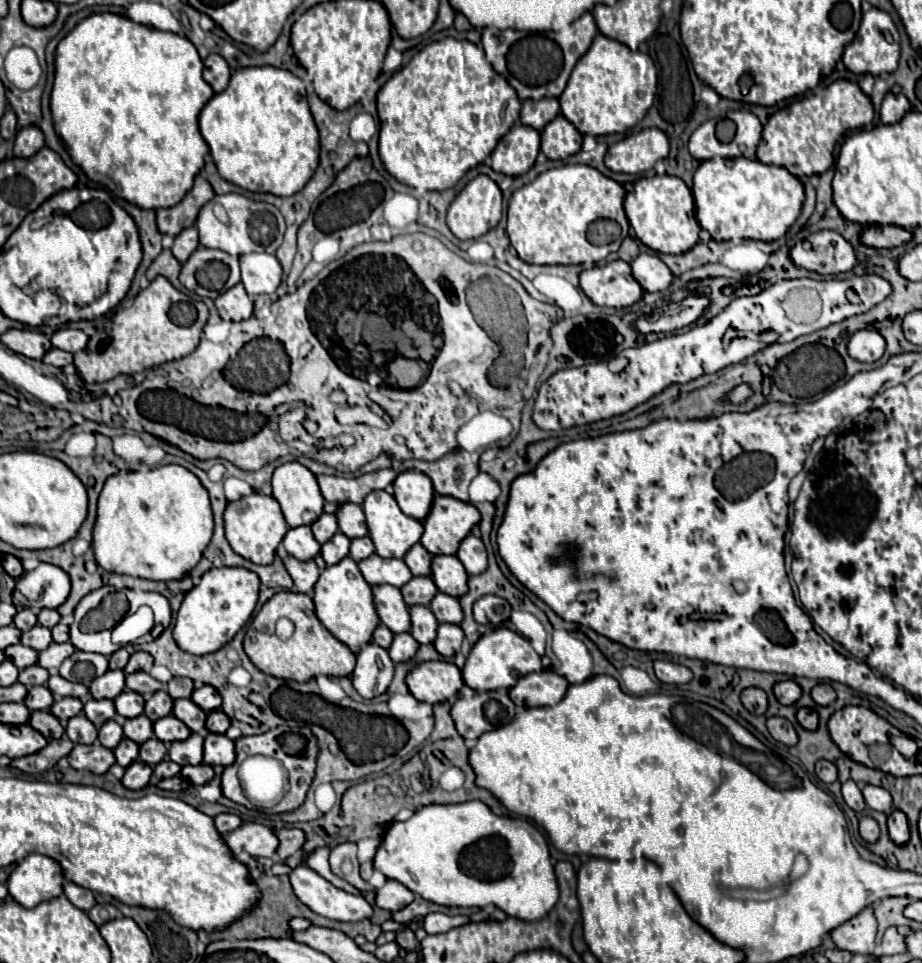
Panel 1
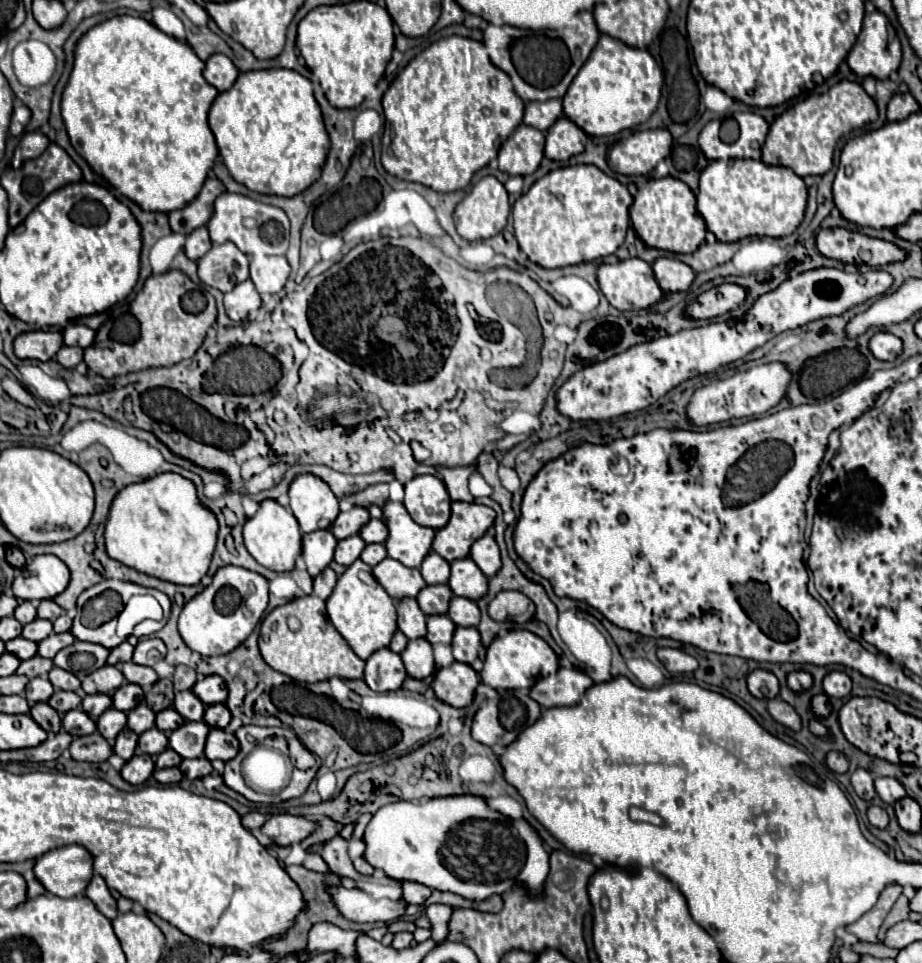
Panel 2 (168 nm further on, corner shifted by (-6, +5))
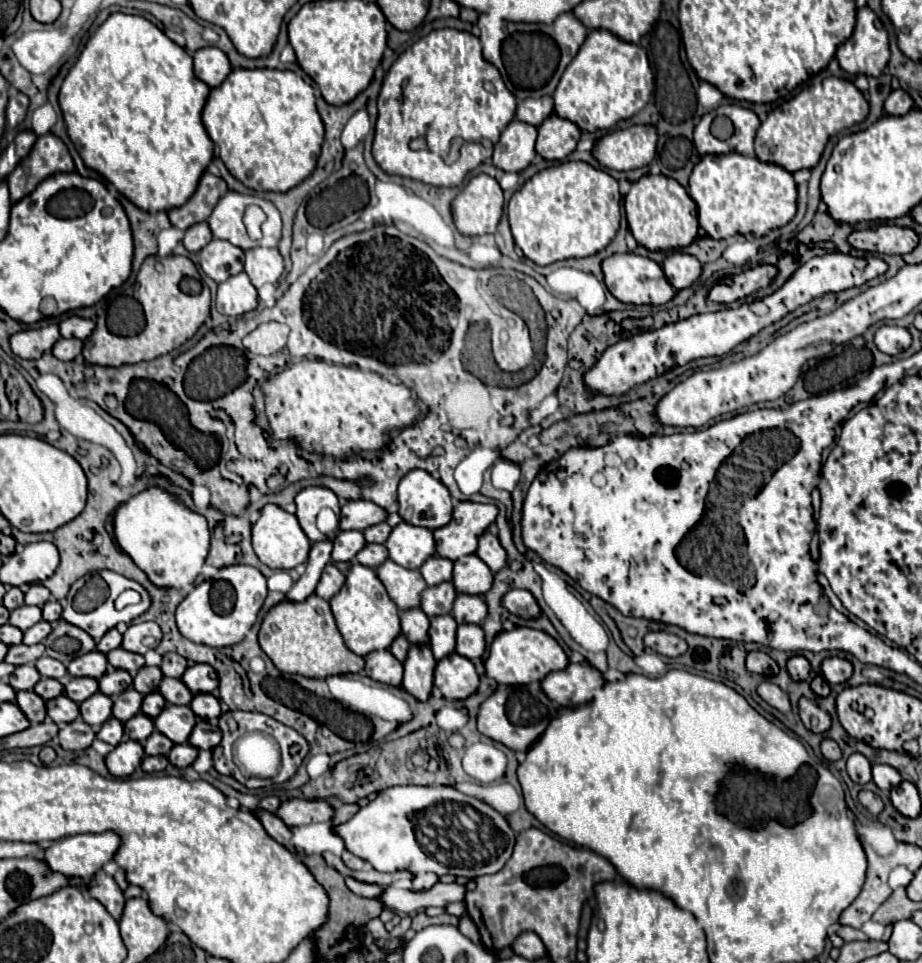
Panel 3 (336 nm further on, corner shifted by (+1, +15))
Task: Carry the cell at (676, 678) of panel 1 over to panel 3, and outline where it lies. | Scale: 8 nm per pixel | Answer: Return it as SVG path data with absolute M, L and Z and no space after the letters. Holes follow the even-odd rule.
M649 631L645 637L643 637L645 645L651 647L653 651L665 655L665 657L679 657L687 651L687 643L673 635L673 633L665 633L665 631Z

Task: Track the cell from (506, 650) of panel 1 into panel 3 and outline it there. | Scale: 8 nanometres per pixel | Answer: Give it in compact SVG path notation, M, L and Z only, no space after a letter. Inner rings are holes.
M515 627L513 631L501 631L493 645L489 647L489 657L485 659L485 671L497 683L503 685L527 685L533 681L543 681L547 673L565 669L569 659L563 647L545 631L529 629L529 627Z

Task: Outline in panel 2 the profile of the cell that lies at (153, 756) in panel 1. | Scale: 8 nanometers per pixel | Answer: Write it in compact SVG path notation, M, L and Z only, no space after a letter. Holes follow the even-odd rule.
M148 729L140 735L138 739L138 747L142 753L148 753L148 755L160 755L166 747L168 747L168 737L160 731L160 729Z

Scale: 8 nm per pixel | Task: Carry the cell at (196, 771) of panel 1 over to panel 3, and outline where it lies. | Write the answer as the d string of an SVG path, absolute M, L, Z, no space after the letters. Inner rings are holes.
M189 743L175 745L175 747L169 751L169 755L167 755L169 763L173 763L173 765L179 767L179 769L189 767L189 765L195 761L195 757L197 757L197 749L193 749L193 745L189 745Z

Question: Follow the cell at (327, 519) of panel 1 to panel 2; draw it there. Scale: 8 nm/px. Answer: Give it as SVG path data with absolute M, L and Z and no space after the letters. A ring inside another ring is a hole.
M352 507L350 511L340 513L340 515L334 519L330 531L332 531L332 535L334 535L336 539L346 539L348 535L356 535L356 533L360 531L360 527L362 527L368 519L370 519L370 515L368 515L368 511L366 511L364 507Z

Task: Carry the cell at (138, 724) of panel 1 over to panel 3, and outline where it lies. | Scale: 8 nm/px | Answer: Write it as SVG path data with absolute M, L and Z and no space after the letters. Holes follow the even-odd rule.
M129 687L125 693L113 697L113 717L117 717L121 723L129 721L133 715L141 711L143 695L137 693L133 687Z

